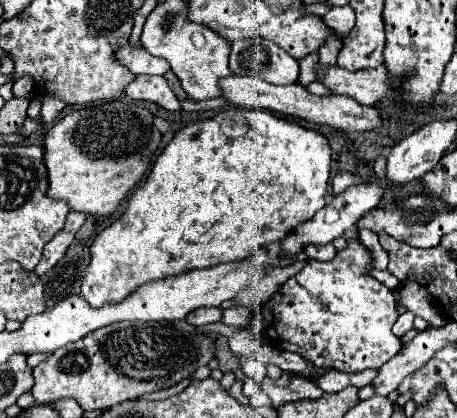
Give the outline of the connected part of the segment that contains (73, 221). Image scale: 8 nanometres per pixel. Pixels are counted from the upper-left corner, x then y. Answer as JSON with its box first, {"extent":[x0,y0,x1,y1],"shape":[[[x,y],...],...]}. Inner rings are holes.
{"extent":[64,210,86,232],"shape":[[[72,210],[72,212],[68,214],[68,220],[66,220],[66,226],[64,226],[64,230],[72,230],[72,232],[78,232],[78,230],[82,228],[82,224],[84,224],[84,222],[86,222],[86,214]]]}

